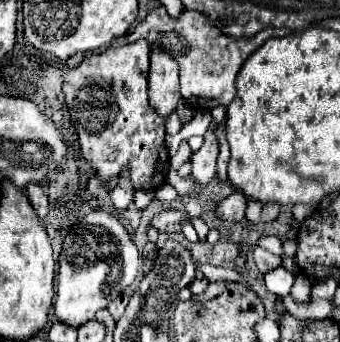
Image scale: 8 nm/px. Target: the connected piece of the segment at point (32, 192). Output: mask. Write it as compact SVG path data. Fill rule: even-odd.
M29 183L27 189L25 189L33 209L37 211L37 217L43 219L47 213L49 213L49 201L47 201L47 195L43 193L43 189L37 185L37 183Z

